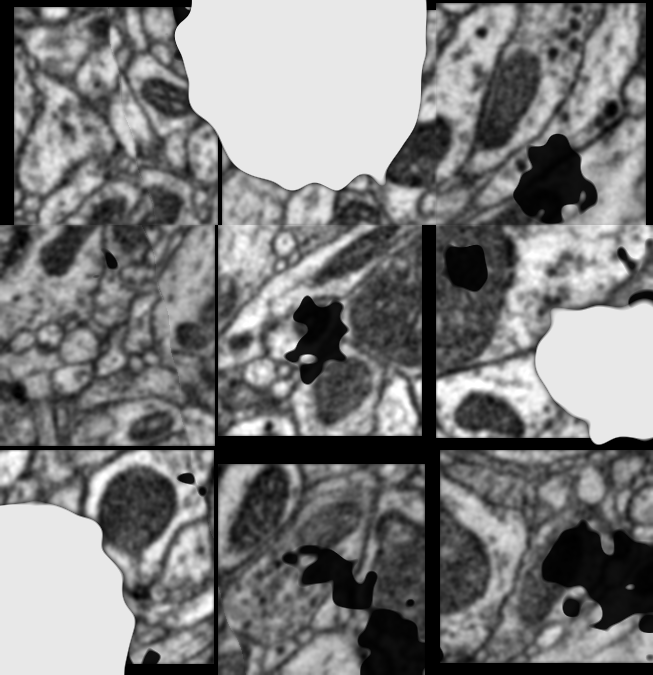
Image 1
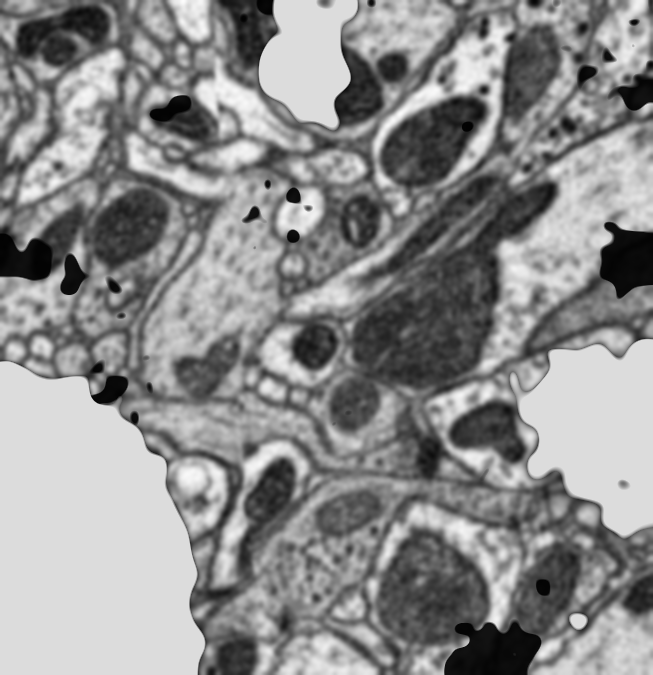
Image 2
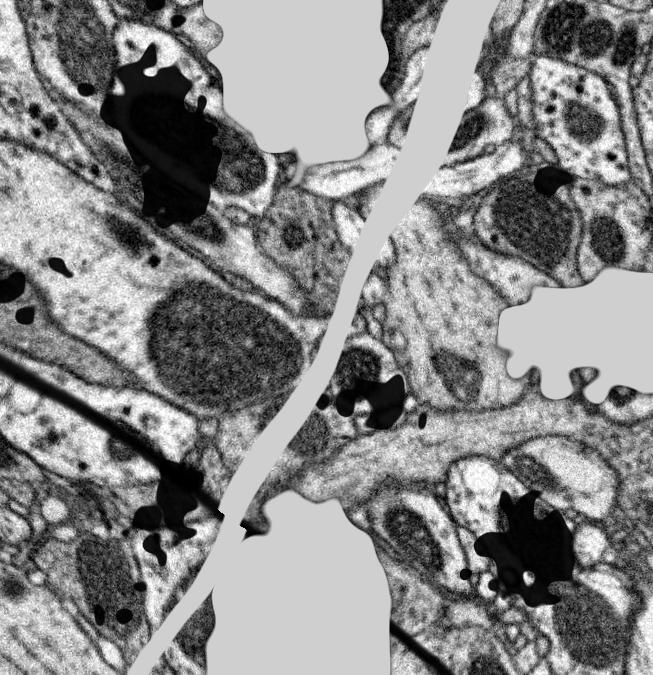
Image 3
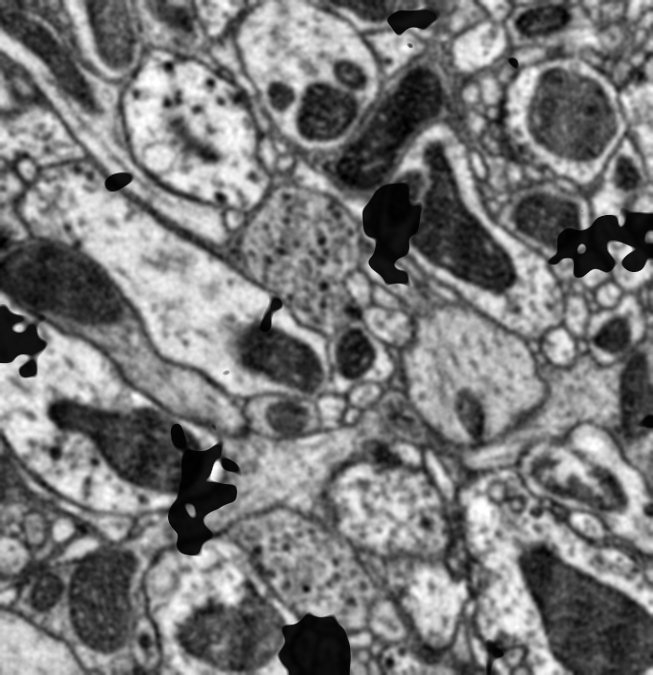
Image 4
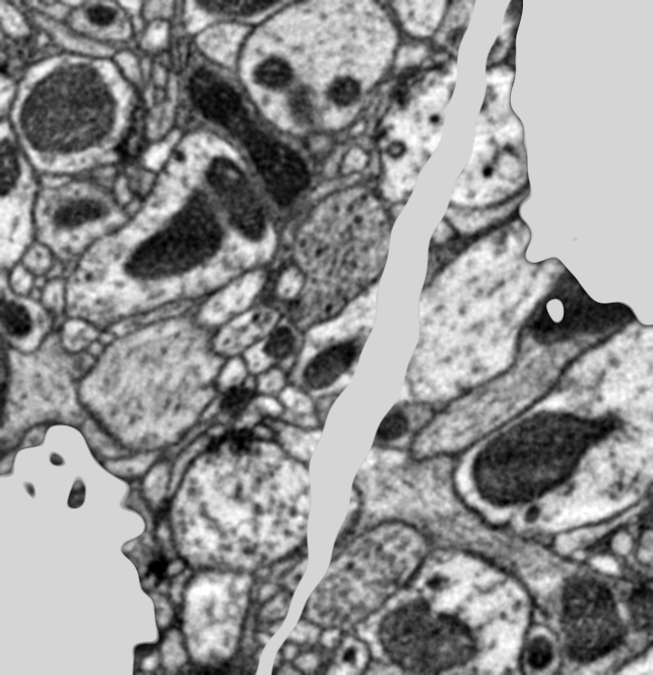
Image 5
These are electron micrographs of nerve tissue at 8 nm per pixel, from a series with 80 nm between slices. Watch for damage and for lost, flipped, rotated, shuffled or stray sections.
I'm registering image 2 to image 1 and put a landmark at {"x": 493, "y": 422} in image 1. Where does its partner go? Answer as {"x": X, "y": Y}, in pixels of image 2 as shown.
{"x": 489, "y": 441}

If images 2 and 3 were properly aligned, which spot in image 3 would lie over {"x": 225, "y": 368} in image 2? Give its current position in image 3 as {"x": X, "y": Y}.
{"x": 439, "y": 365}

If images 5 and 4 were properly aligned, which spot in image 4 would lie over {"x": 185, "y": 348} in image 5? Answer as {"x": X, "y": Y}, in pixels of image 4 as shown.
{"x": 454, "y": 353}

